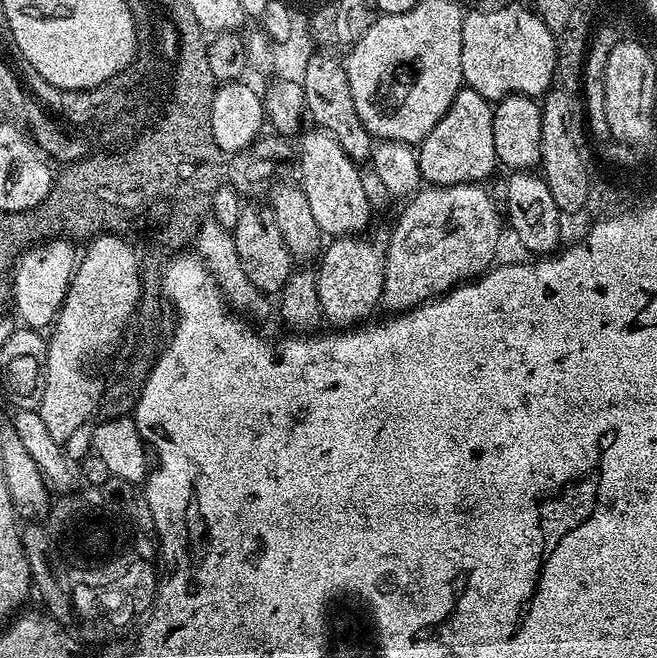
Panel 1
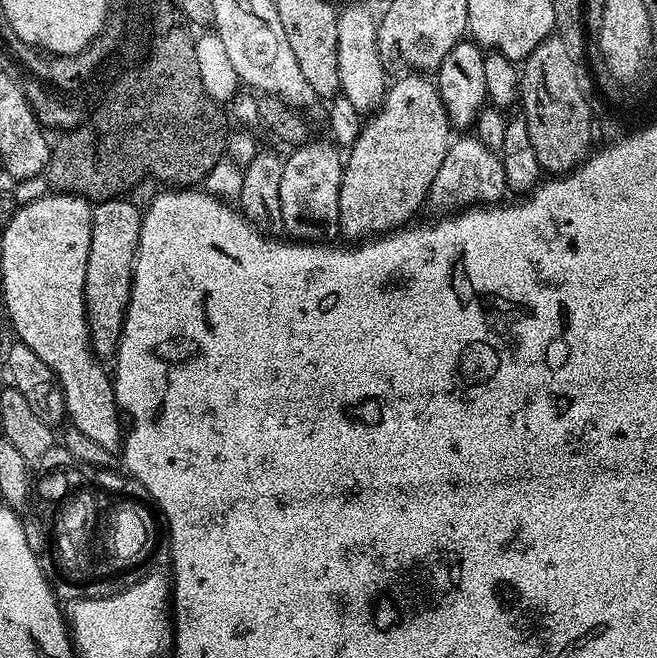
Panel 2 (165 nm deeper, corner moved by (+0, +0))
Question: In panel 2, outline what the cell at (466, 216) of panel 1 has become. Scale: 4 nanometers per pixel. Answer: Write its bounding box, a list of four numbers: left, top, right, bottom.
[427,134,507,210]

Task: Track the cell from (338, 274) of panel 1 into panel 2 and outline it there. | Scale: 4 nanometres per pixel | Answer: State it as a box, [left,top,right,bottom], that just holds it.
[338,74,454,242]

